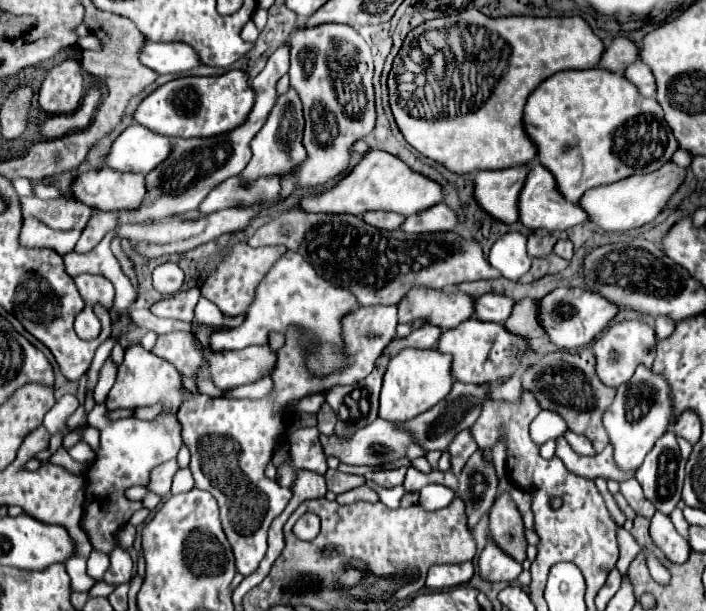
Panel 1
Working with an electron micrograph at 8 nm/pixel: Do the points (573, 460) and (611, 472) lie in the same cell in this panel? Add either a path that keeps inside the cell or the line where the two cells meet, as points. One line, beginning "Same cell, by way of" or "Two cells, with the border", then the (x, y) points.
Same cell, by way of (575, 465)

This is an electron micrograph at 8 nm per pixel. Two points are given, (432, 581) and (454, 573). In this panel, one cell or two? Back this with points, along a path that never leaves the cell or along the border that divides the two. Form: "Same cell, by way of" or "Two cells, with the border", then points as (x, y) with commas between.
Same cell, by way of (456, 578)

